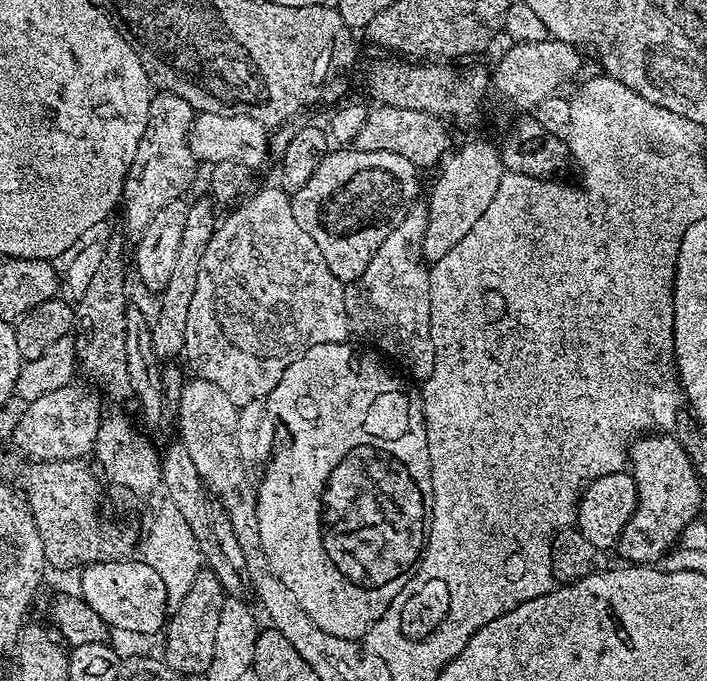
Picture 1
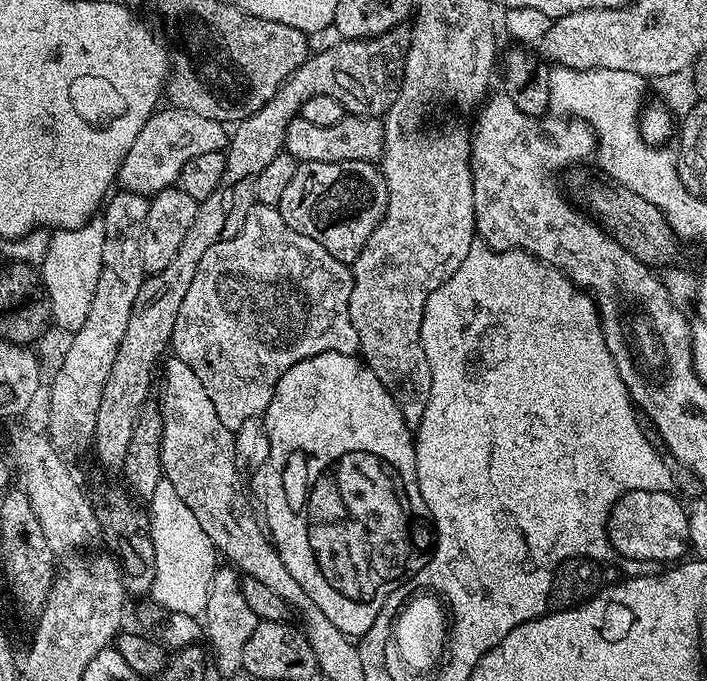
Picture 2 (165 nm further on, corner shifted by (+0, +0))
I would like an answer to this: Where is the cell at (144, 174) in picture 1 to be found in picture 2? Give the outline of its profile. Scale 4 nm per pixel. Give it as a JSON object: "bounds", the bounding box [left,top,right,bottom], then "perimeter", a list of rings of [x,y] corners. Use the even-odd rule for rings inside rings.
{"bounds":[46,190,149,458],"perimeter":[[[120,190],[102,208],[104,242],[100,246],[98,286],[86,322],[75,329],[73,336],[76,337],[64,352],[64,361],[52,380],[52,393],[48,396],[46,435],[65,458],[73,458],[91,445],[98,406],[102,402],[102,386],[110,374],[110,366],[114,366],[118,342],[122,342],[122,334],[126,334],[134,298],[138,298],[138,290],[142,290],[146,279],[142,266],[142,234],[146,230],[148,201],[149,197],[139,196],[137,192]]]}

